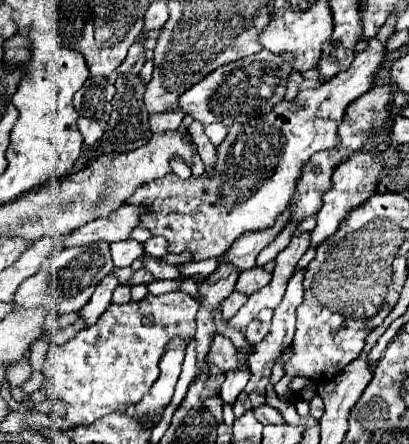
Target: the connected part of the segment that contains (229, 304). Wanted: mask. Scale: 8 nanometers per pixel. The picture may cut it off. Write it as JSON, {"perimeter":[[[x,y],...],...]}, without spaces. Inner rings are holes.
{"perimeter":[[[234,291],[228,299],[224,299],[224,303],[222,303],[222,317],[228,321],[228,319],[232,319],[234,315],[236,315],[236,311],[244,305],[248,301],[248,297],[244,295],[244,293],[238,293],[238,291]]]}

